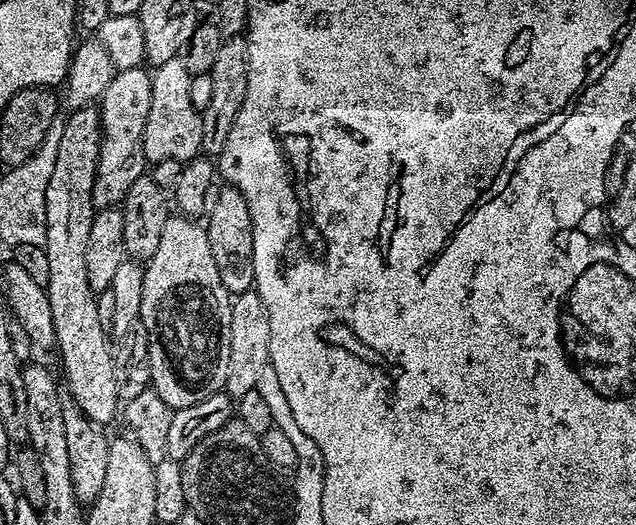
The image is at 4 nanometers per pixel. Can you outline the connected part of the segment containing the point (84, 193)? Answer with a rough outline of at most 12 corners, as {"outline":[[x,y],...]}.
{"outline":[[100,113],[62,123],[46,184],[46,290],[67,392],[108,425],[122,402],[86,277]]}

